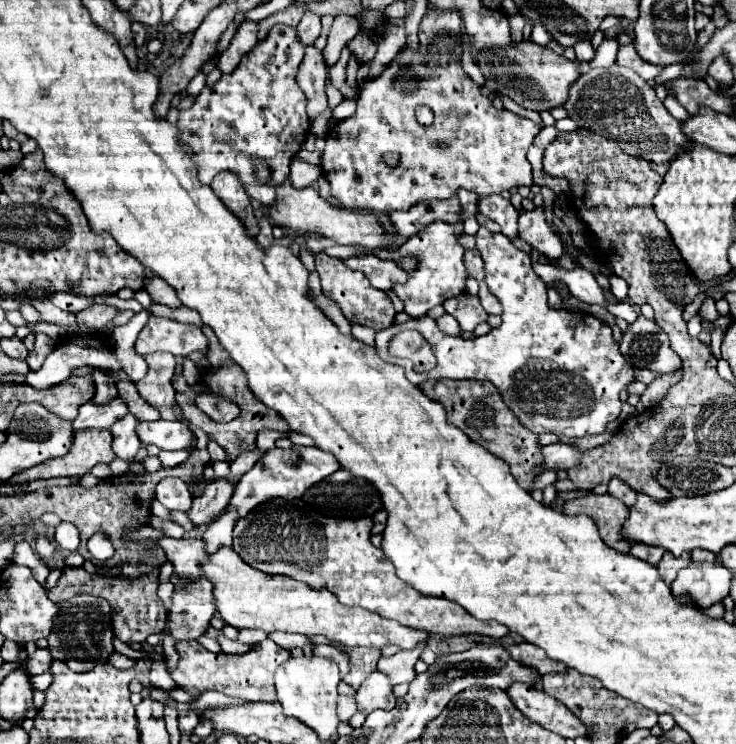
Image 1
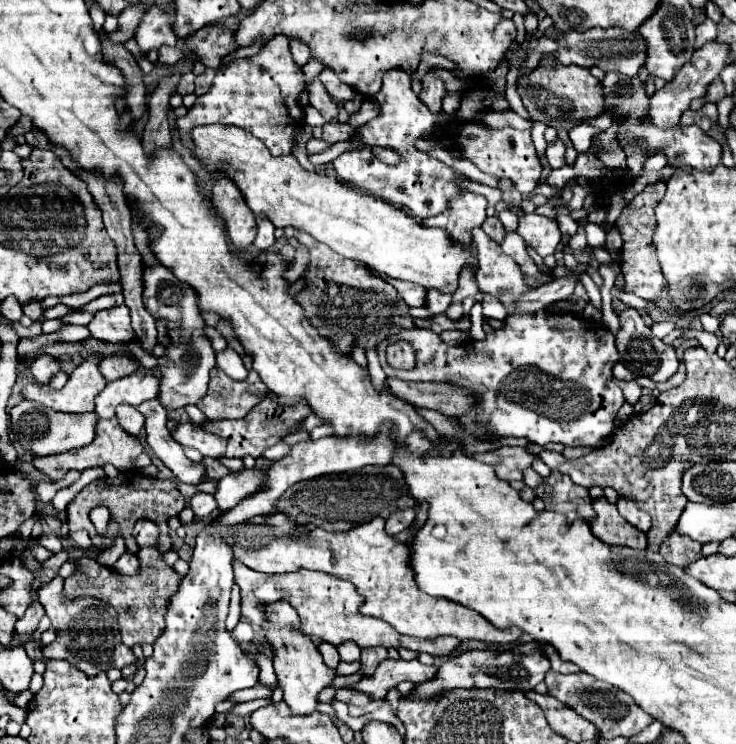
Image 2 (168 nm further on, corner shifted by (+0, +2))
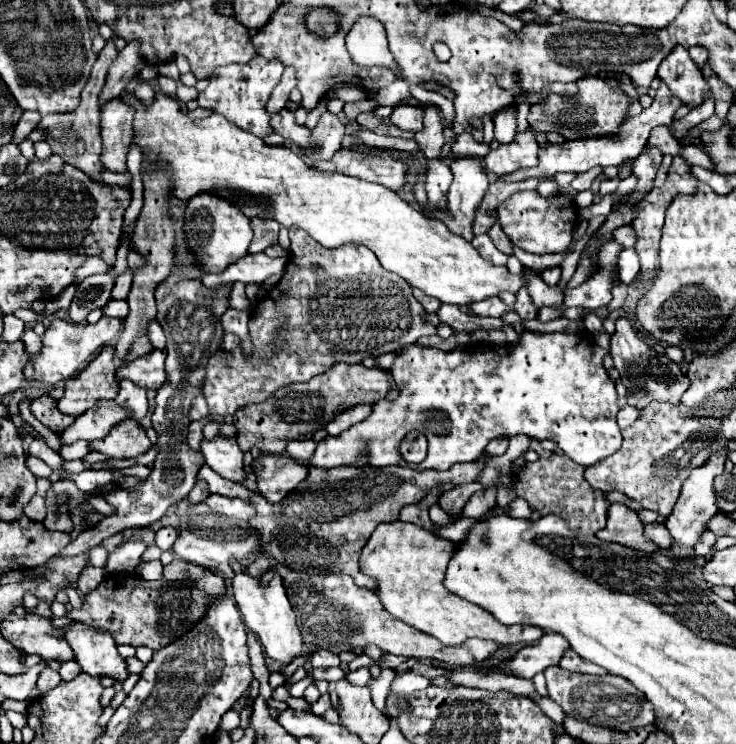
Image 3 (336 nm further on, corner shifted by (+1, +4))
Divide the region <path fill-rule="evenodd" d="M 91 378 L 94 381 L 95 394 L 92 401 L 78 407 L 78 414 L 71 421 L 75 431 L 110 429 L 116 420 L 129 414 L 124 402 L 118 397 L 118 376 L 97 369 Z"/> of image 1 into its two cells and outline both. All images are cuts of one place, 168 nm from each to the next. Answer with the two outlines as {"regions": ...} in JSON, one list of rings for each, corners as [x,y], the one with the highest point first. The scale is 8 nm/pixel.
{"regions":[[[[97,369],[91,378],[94,381],[95,386],[95,394],[92,397],[91,402],[95,402],[96,405],[99,405],[99,407],[103,407],[106,406],[106,404],[108,404],[111,400],[118,397],[118,376],[101,371],[101,369]]],[[[116,397],[106,406],[99,407],[95,402],[85,402],[78,407],[78,414],[71,421],[75,431],[87,429],[110,429],[116,420],[129,414],[121,398]]]]}

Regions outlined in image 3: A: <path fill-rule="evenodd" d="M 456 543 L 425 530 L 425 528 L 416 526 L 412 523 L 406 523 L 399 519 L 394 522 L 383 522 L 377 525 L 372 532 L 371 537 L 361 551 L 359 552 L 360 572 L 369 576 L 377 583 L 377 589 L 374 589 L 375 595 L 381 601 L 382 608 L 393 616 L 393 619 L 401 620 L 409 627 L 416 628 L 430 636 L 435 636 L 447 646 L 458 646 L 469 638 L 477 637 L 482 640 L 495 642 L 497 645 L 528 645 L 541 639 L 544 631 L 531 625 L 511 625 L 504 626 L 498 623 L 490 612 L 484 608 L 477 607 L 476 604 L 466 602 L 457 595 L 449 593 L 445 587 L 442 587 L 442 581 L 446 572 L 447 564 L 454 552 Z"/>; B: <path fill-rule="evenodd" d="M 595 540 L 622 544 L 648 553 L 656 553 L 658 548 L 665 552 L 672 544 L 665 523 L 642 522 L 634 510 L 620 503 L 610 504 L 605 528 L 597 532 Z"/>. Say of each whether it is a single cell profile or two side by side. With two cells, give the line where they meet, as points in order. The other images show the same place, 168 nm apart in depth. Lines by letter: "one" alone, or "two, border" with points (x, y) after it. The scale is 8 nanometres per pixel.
A: one
B: two, border (642, 522), (643, 533), (658, 547)

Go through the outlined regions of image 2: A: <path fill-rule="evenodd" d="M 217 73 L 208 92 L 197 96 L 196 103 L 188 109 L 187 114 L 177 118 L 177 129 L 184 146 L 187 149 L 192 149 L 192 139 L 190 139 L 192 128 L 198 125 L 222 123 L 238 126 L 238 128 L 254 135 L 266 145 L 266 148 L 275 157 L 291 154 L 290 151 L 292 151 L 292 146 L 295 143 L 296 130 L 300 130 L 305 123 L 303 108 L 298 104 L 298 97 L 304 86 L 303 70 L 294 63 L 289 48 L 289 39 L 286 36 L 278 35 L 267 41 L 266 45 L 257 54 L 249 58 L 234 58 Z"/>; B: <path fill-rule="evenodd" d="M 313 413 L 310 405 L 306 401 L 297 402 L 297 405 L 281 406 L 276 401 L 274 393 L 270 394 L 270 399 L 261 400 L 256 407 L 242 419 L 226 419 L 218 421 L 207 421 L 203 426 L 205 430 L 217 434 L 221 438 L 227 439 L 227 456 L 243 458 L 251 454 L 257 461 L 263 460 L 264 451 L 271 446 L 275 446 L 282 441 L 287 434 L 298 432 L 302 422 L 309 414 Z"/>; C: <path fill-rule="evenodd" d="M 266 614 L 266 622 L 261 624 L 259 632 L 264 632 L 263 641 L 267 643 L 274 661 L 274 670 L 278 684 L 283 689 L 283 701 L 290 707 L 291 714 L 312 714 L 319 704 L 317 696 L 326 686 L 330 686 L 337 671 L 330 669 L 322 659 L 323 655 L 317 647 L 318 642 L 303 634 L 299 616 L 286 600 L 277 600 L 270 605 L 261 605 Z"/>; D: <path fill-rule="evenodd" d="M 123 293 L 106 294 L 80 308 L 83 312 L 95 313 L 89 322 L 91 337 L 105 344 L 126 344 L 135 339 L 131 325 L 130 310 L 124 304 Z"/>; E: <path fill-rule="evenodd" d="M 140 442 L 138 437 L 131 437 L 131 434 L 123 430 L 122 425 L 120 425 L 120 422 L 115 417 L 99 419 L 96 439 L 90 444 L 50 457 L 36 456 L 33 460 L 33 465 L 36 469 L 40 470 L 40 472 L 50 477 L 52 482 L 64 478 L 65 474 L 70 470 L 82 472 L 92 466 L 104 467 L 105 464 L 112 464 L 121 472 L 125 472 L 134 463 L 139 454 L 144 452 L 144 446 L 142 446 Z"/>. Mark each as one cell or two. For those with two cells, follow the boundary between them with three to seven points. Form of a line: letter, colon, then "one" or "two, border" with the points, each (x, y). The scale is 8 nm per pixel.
A: one
B: one
C: one
D: two, border (123, 304), (102, 308), (94, 312)
E: one

